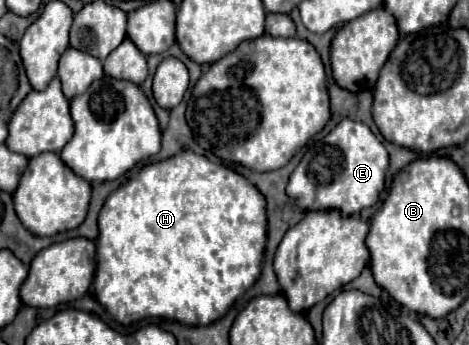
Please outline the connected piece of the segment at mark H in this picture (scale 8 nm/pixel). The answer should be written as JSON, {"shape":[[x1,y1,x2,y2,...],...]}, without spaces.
{"shape":[[183,151,171,159,159,161,145,165,139,175,127,183,123,183,119,189,115,189,103,203,101,213,99,213,99,237,97,237,97,271,95,271,95,297,97,301,107,309,111,317,123,327,137,323,141,319,149,317,161,317,161,319,171,319,179,321,183,325,209,325,223,317,227,309,235,303,239,295,243,295,259,277,261,273,261,259,265,251,265,239,267,239,267,217,265,217,265,199,257,191,255,185,251,185,243,175,235,173,233,169,213,163,203,155,195,155,191,151]]}

